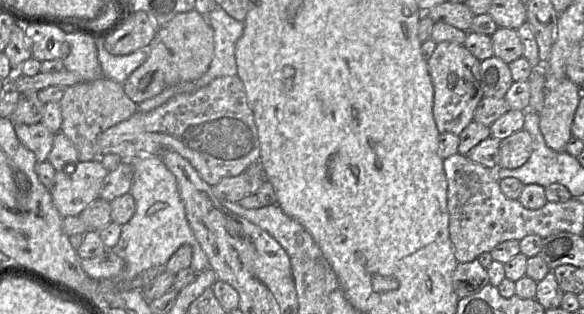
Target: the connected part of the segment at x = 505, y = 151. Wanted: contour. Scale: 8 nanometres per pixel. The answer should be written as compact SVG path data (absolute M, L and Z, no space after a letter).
M524 129L500 141L498 168L516 169L532 154L532 137Z

